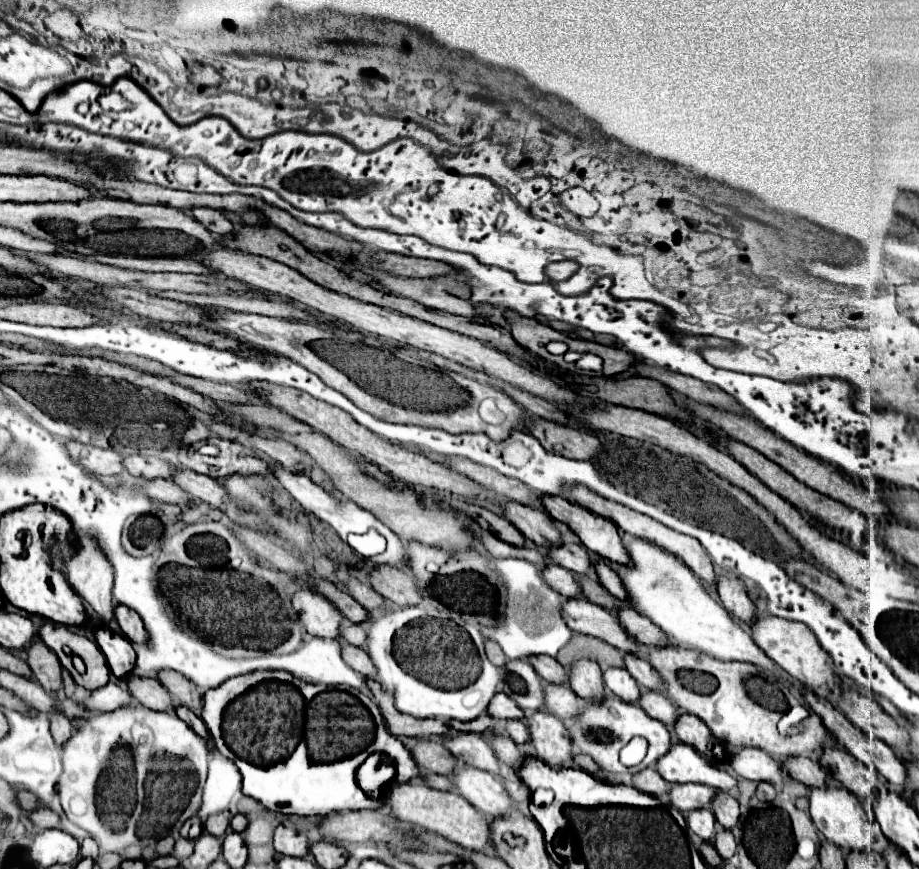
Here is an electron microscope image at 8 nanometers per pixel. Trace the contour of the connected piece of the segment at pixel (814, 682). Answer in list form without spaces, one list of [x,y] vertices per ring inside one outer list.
[[[764,615],[764,617],[756,617],[754,625],[750,625],[750,637],[772,661],[776,661],[786,673],[790,673],[802,685],[810,689],[818,689],[818,687],[830,689],[830,685],[838,681],[834,671],[830,669],[830,659],[822,653],[822,649],[818,649],[818,641],[814,633],[806,629],[806,625],[772,617],[772,615]]]

